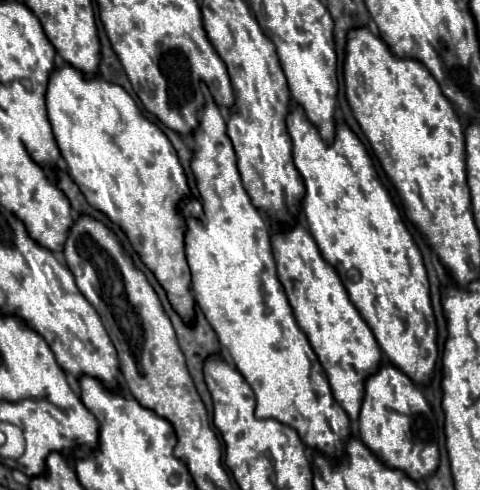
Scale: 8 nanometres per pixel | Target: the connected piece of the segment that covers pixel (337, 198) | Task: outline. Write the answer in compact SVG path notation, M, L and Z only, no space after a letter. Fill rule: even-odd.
M292 104L286 126L292 138L294 164L306 186L302 212L324 260L338 268L350 300L372 328L386 358L414 382L428 382L438 346L426 268L392 196L374 170L366 146L346 122L336 124L334 142L322 140L298 104Z

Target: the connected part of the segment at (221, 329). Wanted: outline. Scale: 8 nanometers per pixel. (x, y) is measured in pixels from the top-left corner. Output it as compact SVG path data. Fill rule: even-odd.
M200 84L204 92L204 108L198 118L198 126L192 132L194 150L192 150L192 174L196 178L196 188L200 192L200 202L204 206L204 218L190 218L184 232L184 252L186 262L192 272L192 292L196 304L202 308L206 320L218 334L220 346L232 356L236 368L246 378L250 388L256 394L256 416L274 418L298 432L298 436L310 446L322 450L326 456L338 458L342 454L344 442L350 430L350 418L342 406L334 400L328 386L326 374L314 354L308 338L298 328L286 292L276 276L276 264L270 246L270 234L266 220L260 210L252 204L248 192L240 182L236 168L236 154L230 138L226 136L226 122L220 114L220 108L212 100L208 86Z

